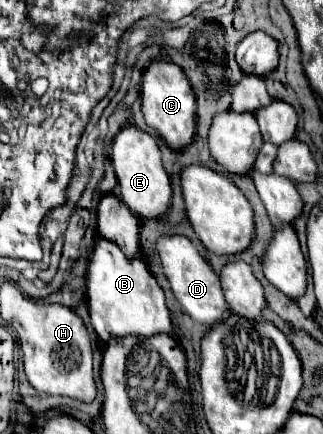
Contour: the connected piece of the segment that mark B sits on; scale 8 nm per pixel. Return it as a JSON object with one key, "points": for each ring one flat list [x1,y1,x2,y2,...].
{"points":[[99,239,89,259,87,271,87,303,95,333,103,343,113,337,141,335,151,337,157,333,173,335,171,315,165,305,165,295,155,277,149,273,141,259,127,259,115,243]]}

